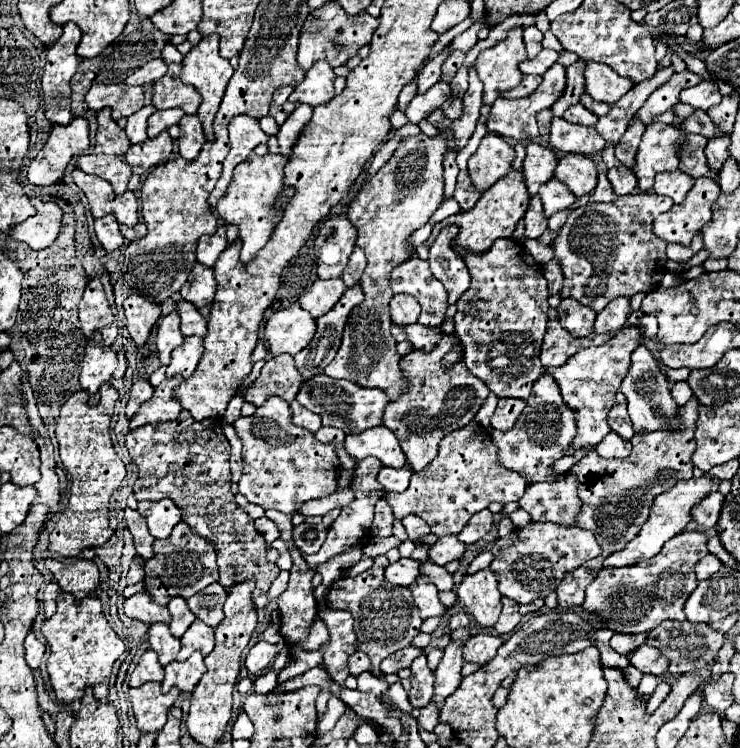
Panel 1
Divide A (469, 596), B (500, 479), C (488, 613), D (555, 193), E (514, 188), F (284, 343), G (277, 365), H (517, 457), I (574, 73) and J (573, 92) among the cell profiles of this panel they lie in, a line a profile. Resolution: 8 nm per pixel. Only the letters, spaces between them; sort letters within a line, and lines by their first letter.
A C
B
D
E
F
G
H
I J

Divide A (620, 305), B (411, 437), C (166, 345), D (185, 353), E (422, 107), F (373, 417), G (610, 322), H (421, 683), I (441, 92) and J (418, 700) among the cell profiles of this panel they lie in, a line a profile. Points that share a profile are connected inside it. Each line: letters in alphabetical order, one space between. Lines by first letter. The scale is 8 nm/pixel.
A G
B
C
D
E I
F
H J

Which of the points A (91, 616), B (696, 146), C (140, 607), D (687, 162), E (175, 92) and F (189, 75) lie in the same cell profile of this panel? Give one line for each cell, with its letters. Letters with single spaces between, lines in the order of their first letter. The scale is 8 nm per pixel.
A
B D
C
E
F

